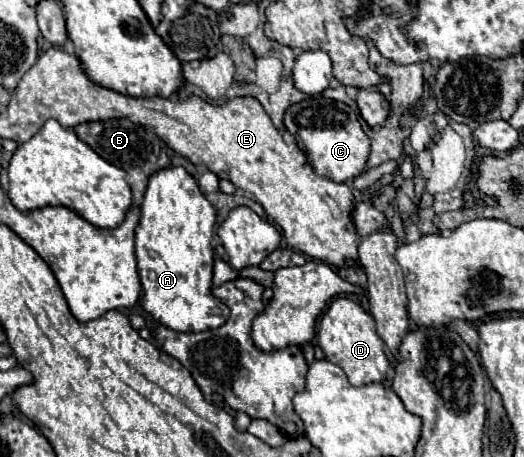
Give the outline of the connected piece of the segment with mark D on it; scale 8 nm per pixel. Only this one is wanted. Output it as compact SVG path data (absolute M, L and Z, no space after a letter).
M335 298L319 322L317 336L317 344L325 352L325 358L343 368L353 386L381 382L387 376L391 362L385 356L385 344L375 332L373 316L365 312L357 302L349 298Z

